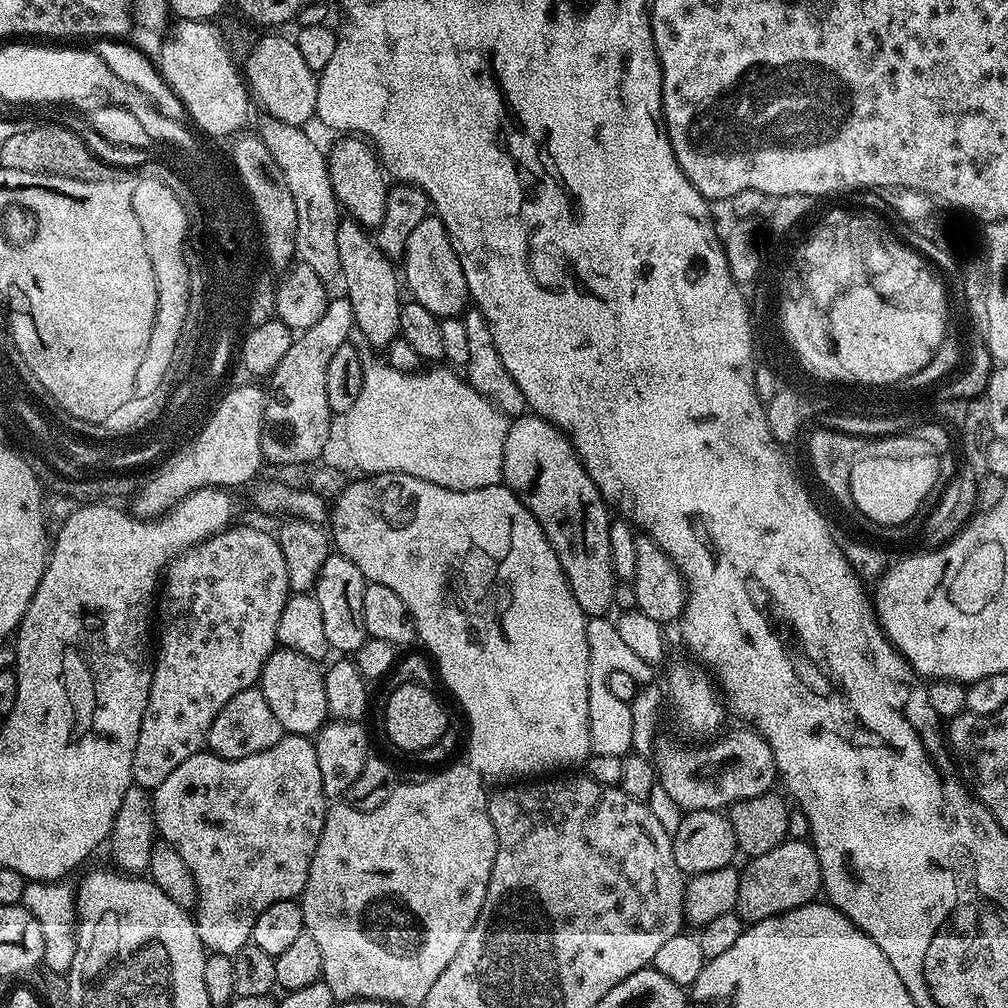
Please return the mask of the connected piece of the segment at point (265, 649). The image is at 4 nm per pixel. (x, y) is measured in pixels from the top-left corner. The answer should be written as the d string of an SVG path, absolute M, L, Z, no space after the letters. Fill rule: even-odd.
M229 526L224 529L223 532L214 534L210 539L204 540L200 544L195 544L192 548L186 549L180 553L166 569L166 579L162 584L162 600L164 596L164 625L158 628L158 636L160 632L160 648L158 644L158 651L154 656L154 667L152 669L152 681L150 682L150 698L146 702L146 714L142 714L142 726L138 730L138 746L134 750L134 766L132 767L132 783L137 788L146 788L149 790L155 790L158 786L162 786L162 782L166 782L166 777L176 769L177 766L182 766L182 762L186 762L186 758L190 758L194 753L201 751L205 747L208 731L210 726L214 722L214 718L218 718L218 710L222 710L222 706L226 706L226 702L230 702L230 698L234 698L234 694L242 694L242 690L247 688L257 687L260 679L260 671L262 666L266 662L266 658L270 653L276 651L278 647L278 641L276 635L278 634L278 618L282 618L282 606L286 606L290 595L290 589L288 586L288 579L286 578L286 558L282 558L282 550L280 549L279 539L275 535L272 536L268 532L263 532L260 528L236 528L237 526Z

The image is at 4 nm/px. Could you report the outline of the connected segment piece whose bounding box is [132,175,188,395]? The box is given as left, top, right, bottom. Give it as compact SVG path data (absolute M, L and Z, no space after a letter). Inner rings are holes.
M141 175L139 179L132 184L134 218L138 218L138 226L142 226L142 238L146 242L146 254L150 254L156 287L154 326L150 326L150 342L146 342L146 354L138 366L138 394L146 395L162 385L169 368L168 360L172 360L172 348L176 348L180 320L184 320L184 260L180 260L180 240L184 241L188 216L178 196L159 175Z

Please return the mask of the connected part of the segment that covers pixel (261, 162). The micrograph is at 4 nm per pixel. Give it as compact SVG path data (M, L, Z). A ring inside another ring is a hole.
M251 132L241 133L233 139L232 162L241 187L250 196L252 212L257 222L261 243L267 251L267 265L278 272L287 271L295 259L296 238L298 228L298 212L294 198L291 197L290 186L282 168L275 161L273 154L260 140L259 135Z

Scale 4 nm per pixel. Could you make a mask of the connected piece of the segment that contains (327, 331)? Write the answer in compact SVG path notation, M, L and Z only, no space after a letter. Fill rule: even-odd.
M347 298L329 299L326 310L314 326L303 329L293 339L290 350L286 350L282 362L273 370L270 383L272 392L267 397L264 405L264 437L262 438L262 450L264 459L271 464L308 464L319 461L324 447L328 444L328 431L332 428L334 413L330 410L330 402L326 402L326 366L330 366L330 358L334 358L334 350L338 346L349 343L351 332L354 332L356 319L352 313L352 306Z

